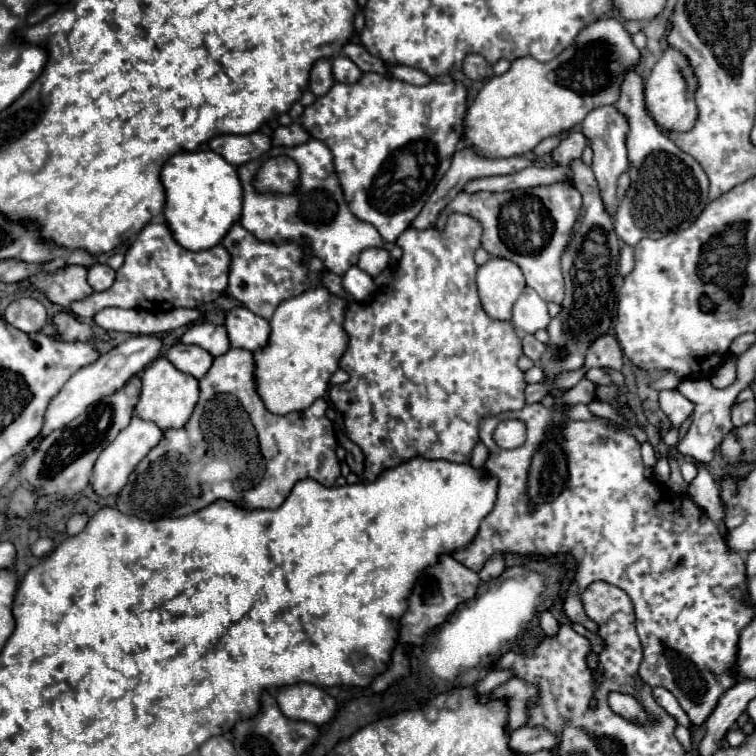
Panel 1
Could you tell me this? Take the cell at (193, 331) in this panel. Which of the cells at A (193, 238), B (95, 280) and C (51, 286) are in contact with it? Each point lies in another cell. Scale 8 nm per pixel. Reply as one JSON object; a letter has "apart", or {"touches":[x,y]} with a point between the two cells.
{"A":"apart","B":"apart","C":"apart"}

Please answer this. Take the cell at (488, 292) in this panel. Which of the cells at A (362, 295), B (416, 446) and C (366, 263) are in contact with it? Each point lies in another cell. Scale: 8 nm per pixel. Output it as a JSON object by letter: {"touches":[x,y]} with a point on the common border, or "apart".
{"A":"apart","B":{"touches":[481,302]},"C":"apart"}

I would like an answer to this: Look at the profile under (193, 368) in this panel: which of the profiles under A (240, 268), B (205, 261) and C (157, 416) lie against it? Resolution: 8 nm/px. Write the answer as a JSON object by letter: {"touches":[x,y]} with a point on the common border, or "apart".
{"A":"apart","B":"apart","C":{"touches":[178,369]}}

